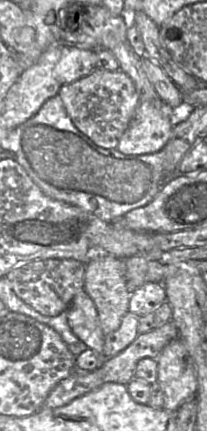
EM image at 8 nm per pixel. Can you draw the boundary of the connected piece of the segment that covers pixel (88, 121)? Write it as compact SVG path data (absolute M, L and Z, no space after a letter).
M95 68L88 75L63 85L58 96L77 129L105 149L117 147L140 102L132 79L121 69L108 71Z

